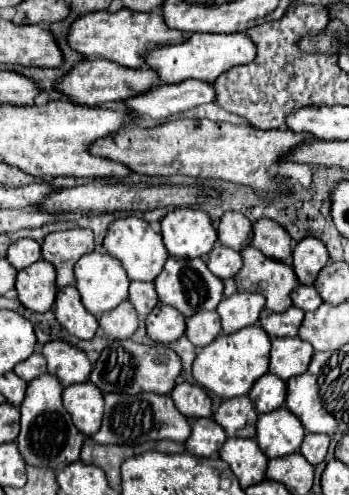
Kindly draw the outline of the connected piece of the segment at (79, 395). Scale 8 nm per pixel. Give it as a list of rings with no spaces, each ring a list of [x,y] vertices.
[[[91,382],[73,384],[63,390],[65,410],[71,414],[73,424],[85,434],[93,436],[103,420],[103,394]]]

